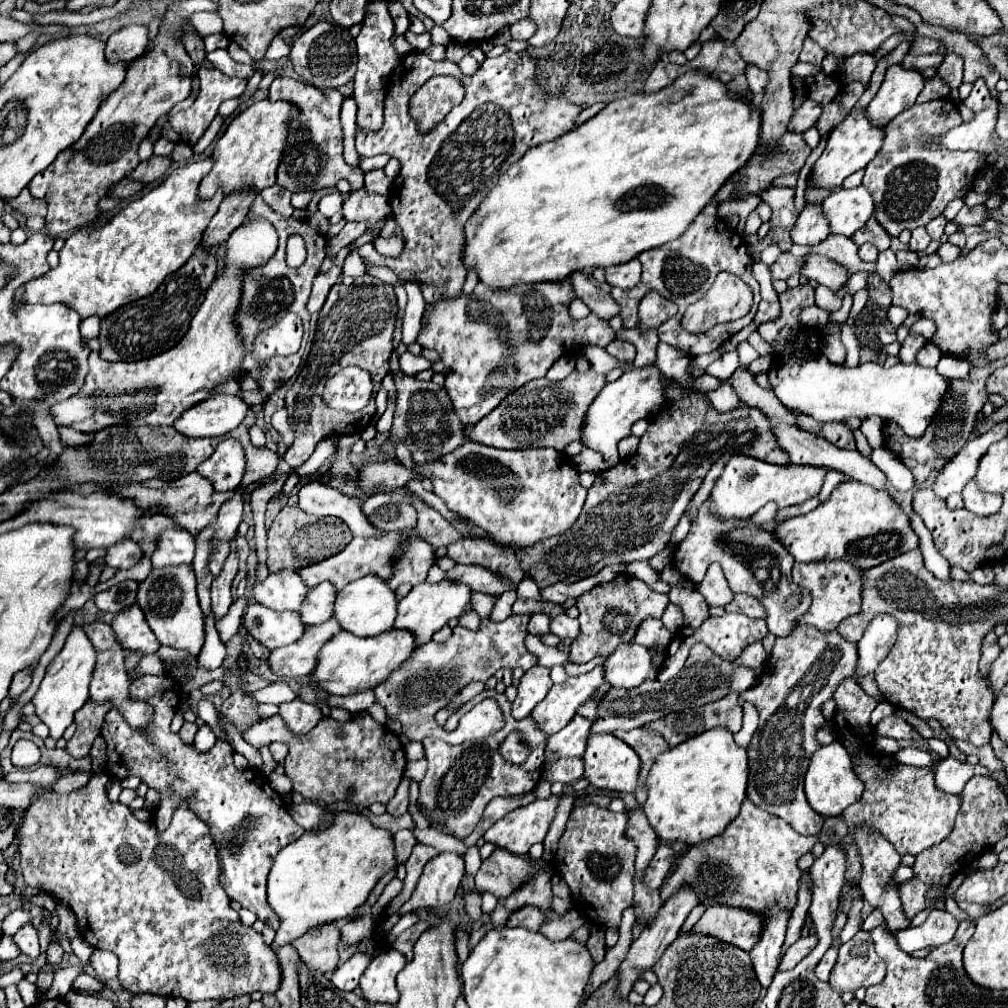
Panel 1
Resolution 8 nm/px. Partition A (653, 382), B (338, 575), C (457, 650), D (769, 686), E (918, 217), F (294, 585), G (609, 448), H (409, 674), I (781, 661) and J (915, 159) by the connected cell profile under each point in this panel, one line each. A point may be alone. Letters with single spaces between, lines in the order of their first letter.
A G
B
C H
D I
E J
F

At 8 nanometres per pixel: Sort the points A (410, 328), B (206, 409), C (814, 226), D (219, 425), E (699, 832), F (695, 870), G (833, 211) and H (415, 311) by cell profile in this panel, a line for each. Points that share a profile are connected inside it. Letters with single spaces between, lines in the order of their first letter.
A H
B D
C
E
F
G

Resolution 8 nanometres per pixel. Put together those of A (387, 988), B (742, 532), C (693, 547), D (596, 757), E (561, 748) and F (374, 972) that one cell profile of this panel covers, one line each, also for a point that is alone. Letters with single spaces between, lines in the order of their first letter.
A F
B C
D
E

